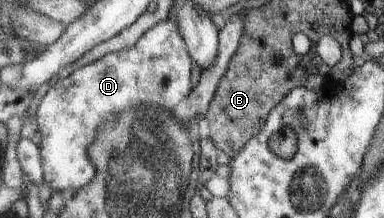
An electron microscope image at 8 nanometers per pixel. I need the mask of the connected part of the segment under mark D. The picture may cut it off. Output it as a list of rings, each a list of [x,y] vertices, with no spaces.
[[[167,18],[147,29],[133,47],[107,53],[76,69],[49,89],[36,114],[42,135],[39,147],[45,180],[53,191],[72,194],[90,185],[96,167],[90,161],[88,149],[102,126],[113,128],[118,116],[130,108],[171,112],[181,99],[188,96],[192,59],[189,59],[183,41],[176,21]]]

